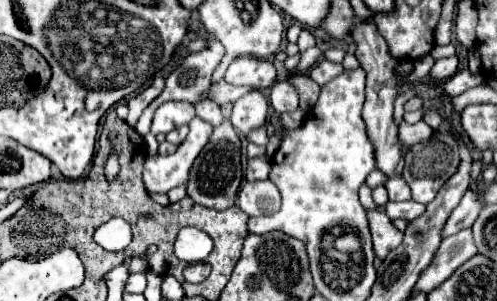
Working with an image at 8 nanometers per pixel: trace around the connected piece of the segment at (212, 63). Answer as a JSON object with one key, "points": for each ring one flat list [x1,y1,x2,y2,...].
{"points":[[210,35,210,37,208,37,208,49,188,55,188,59,166,79,166,87,164,87,164,91,160,93,160,97,156,97,156,99,148,105,148,109,144,109,140,121,136,123,134,129,136,129,140,135,148,135,156,109,158,109,162,103,166,103,166,101,198,103,198,101,206,99,206,97,208,97,208,91,210,91,210,85,212,85,212,73,214,73,214,69,218,67,218,63,222,61,222,57,224,57,224,47,220,45,220,41,216,41,216,39]]}

